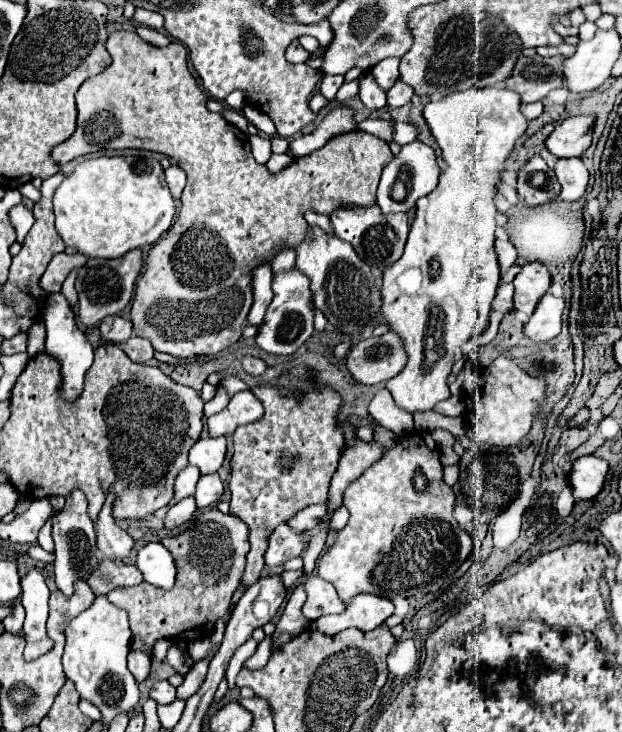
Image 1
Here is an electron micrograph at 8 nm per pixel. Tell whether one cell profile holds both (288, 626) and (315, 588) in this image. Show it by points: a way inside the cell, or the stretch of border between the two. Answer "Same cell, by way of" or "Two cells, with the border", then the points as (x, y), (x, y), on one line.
Two cells, with the border (302, 581), (304, 583), (305, 591), (307, 594), (306, 602), (304, 602), (302, 612), (308, 620), (311, 620), (312, 624)

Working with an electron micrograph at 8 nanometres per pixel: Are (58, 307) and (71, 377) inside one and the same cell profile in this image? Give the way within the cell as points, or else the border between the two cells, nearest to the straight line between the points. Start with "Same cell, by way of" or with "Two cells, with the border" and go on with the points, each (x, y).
Same cell, by way of (69, 339)

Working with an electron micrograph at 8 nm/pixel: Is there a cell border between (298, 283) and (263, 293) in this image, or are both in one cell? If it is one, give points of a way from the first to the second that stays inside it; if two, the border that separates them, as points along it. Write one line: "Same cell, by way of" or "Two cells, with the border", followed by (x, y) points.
Two cells, with the border (259, 327), (263, 324), (266, 315), (266, 310), (268, 309), (268, 306), (270, 306), (271, 301), (273, 300), (273, 274)

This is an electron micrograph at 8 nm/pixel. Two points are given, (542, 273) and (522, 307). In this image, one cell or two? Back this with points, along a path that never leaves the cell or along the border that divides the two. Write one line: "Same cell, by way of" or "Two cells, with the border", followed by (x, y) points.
Same cell, by way of (532, 293)

